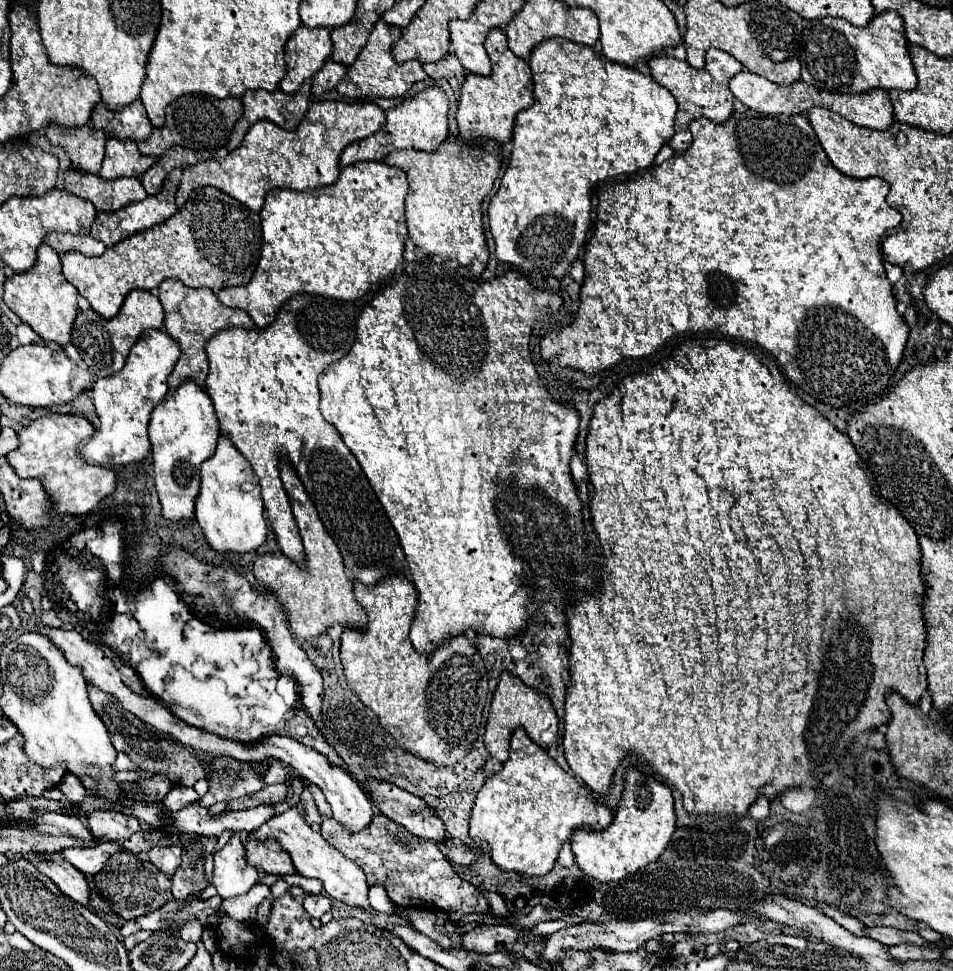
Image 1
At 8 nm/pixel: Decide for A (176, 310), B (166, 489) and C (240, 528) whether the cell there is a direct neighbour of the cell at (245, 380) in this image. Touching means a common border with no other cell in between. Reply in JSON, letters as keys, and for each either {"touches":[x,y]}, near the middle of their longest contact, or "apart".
{"A":{"touches":[209,341]},"B":{"touches":[214,412]},"C":{"touches":[252,469]}}

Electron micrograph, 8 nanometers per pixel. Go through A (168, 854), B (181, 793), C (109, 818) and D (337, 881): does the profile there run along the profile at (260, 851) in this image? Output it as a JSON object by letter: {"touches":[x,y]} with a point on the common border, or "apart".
{"A":"apart","B":"apart","C":"apart","D":{"touches":[281,848]}}

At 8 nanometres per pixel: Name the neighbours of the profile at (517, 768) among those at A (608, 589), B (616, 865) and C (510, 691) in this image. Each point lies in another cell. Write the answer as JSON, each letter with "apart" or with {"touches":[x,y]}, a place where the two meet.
{"A":{"touches":[588,789]},"B":{"touches":[592,831]},"C":{"touches":[529,738]}}

